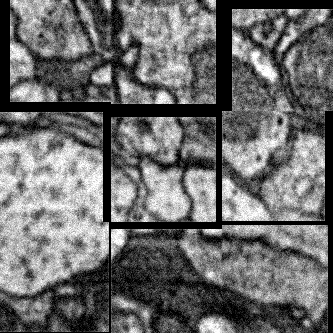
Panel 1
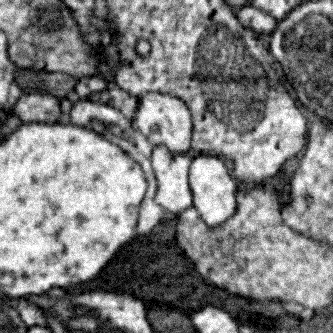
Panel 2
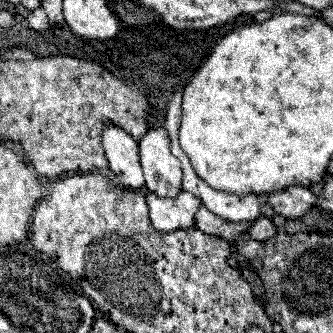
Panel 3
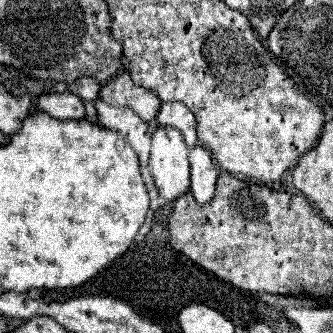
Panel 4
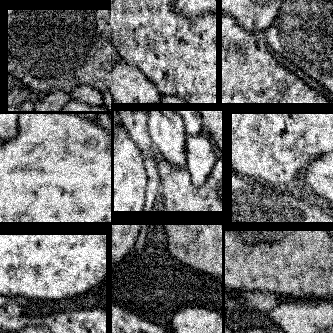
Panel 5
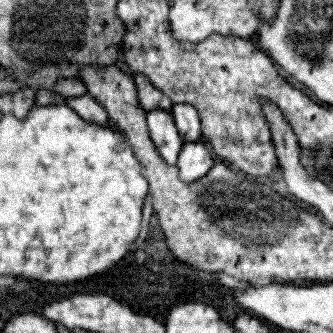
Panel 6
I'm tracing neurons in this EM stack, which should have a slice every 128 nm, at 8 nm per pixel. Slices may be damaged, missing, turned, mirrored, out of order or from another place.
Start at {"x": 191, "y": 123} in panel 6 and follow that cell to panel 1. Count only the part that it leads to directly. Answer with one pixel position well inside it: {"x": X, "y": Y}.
{"x": 152, "y": 126}

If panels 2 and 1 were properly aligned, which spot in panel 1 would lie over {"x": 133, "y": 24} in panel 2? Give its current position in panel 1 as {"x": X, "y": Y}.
{"x": 126, "y": 16}

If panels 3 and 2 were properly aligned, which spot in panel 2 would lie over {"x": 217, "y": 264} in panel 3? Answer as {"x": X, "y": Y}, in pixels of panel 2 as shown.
{"x": 137, "y": 61}

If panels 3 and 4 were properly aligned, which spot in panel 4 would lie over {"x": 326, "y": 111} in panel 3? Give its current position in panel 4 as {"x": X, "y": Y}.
{"x": 0, "y": 189}

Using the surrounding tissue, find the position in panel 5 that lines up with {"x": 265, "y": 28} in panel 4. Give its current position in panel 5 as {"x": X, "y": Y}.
{"x": 265, "y": 19}

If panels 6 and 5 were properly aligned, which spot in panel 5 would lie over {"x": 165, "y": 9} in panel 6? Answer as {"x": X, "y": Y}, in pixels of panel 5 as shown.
{"x": 159, "y": 0}

